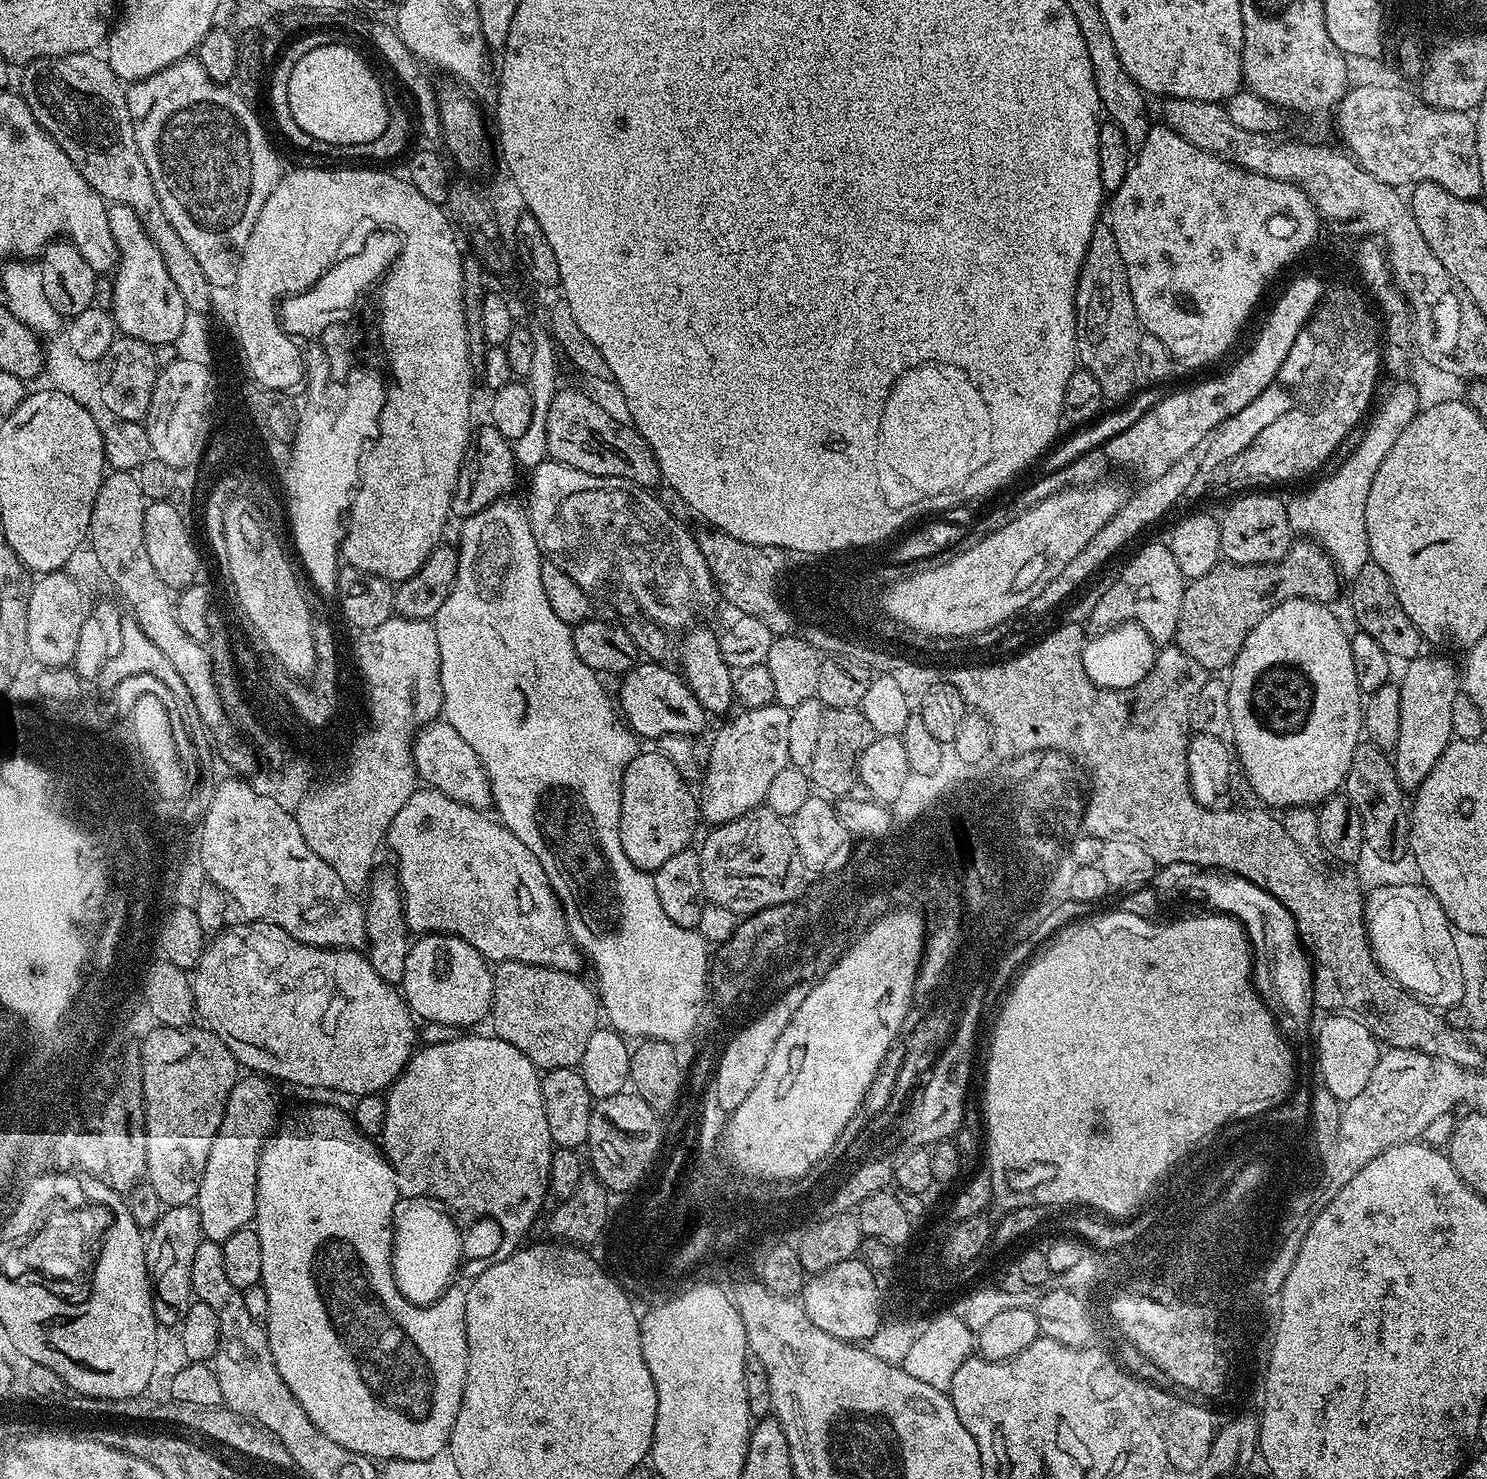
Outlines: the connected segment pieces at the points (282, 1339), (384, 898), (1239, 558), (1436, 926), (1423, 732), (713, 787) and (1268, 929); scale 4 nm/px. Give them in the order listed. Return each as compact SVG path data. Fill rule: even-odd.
M316 1104L313 1108L308 1108L305 1112L300 1112L293 1118L292 1124L288 1124L284 1129L281 1127L279 1131L268 1137L264 1141L264 1146L260 1150L258 1158L258 1174L256 1175L256 1214L254 1217L254 1227L258 1234L258 1243L262 1245L262 1274L260 1275L260 1284L266 1290L266 1302L268 1303L268 1318L266 1321L266 1331L268 1333L268 1345L270 1346L270 1354L274 1360L274 1366L278 1368L278 1374L282 1378L282 1382L286 1384L290 1390L290 1394L294 1396L300 1404L304 1413L307 1414L310 1422L322 1433L326 1438L330 1438L330 1442L334 1442L347 1452L352 1452L355 1456L361 1458L371 1458L376 1462L387 1462L394 1459L410 1459L410 1460L426 1460L434 1458L440 1452L445 1451L448 1446L448 1439L452 1433L454 1426L454 1418L458 1418L458 1410L462 1402L462 1394L466 1386L466 1366L468 1365L468 1347L466 1346L466 1314L460 1313L460 1296L456 1296L456 1308L440 1308L437 1304L429 1307L420 1307L410 1304L404 1300L402 1294L399 1293L398 1286L392 1277L392 1238L389 1235L390 1222L389 1219L382 1218L382 1214L391 1215L395 1213L397 1201L401 1199L400 1188L396 1185L396 1175L392 1169L392 1165L388 1163L388 1157L381 1154L371 1139L365 1136L356 1126L356 1121L351 1115L348 1116L344 1112L339 1112L332 1104ZM384 1236L380 1240L381 1250L376 1250L376 1238Z
M375 873L369 879L367 896L367 902L364 902L364 928L369 960L383 981L393 986L401 985L404 981L406 958L412 942L408 921L404 916L404 899L403 892L400 891L399 877L395 873Z
M1248 490L1240 496L1218 519L1222 530L1223 559L1242 564L1271 564L1280 559L1290 547L1288 505L1271 496L1268 490Z
M1423 883L1379 885L1363 897L1363 913L1372 956L1376 959L1377 966L1399 988L1405 988L1409 994L1424 1001L1433 1010L1452 1008L1463 998L1464 968L1460 965L1460 952L1456 949L1457 937L1438 898L1434 898L1434 894Z
M1421 654L1416 659L1407 661L1403 668L1404 677L1398 680L1400 721L1398 742L1394 749L1394 763L1396 779L1400 781L1401 788L1415 790L1453 739L1450 710L1458 694L1458 668L1444 656L1427 656L1427 654Z
M773 702L764 708L753 708L739 713L729 724L724 724L712 740L704 781L698 788L698 812L712 826L722 825L761 807L768 799L770 782L778 770L789 767L786 750L786 730L789 709Z
M1232 875L1228 879L1228 892L1236 896L1236 901L1240 900L1240 904L1237 904L1237 908L1240 908L1240 923L1244 925L1252 949L1252 983L1261 1000L1271 1010L1285 1040L1295 1042L1307 1036L1309 1039L1308 1023L1314 1013L1309 955L1300 943L1294 918L1287 912L1286 906L1282 906L1282 902L1278 902L1278 898L1266 890L1256 892L1258 886L1252 888L1253 884L1240 876ZM1252 900L1256 900L1256 908L1260 908L1260 912L1248 912L1248 908L1252 908ZM1257 956L1260 956L1260 960L1257 960Z

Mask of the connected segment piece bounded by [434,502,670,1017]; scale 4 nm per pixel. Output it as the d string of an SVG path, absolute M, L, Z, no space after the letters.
M497 502L489 508L483 508L478 514L463 517L460 528L460 544L458 543L458 570L456 581L442 606L438 610L434 621L436 633L438 634L438 654L440 655L440 677L442 678L442 694L444 695L443 719L462 736L467 743L478 754L482 766L485 767L489 781L492 783L492 800L494 812L499 823L510 829L538 858L554 894L560 899L560 909L568 923L568 933L572 936L572 942L580 949L581 953L592 963L596 971L596 984L598 989L598 1000L602 1005L605 1017L609 1014L626 1014L624 1008L624 996L630 990L636 988L648 988L650 986L650 948L656 944L658 936L666 930L666 924L670 922L665 916L665 911L658 902L658 894L654 890L652 876L633 868L626 858L620 842L620 799L622 798L622 786L624 771L629 762L638 754L637 737L622 723L614 700L608 697L604 689L601 677L582 662L582 658L576 652L572 641L573 629L554 610L550 610L550 601L546 599L546 590L542 590L542 553L538 542L534 542L532 527L528 521L528 515L523 507L516 504L504 504L508 502Z

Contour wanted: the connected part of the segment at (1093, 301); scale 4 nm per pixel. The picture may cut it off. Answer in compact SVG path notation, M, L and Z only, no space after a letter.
M1097 223L1076 283L1076 359L1083 371L1094 374L1105 401L1124 402L1133 395L1132 387L1138 384L1136 363L1141 335L1116 239L1107 223Z

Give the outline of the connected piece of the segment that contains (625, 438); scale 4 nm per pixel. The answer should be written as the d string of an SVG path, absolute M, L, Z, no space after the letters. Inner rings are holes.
M561 387L550 403L546 421L547 459L582 470L582 474L627 480L641 486L660 484L660 467L635 428L619 424L579 387Z

